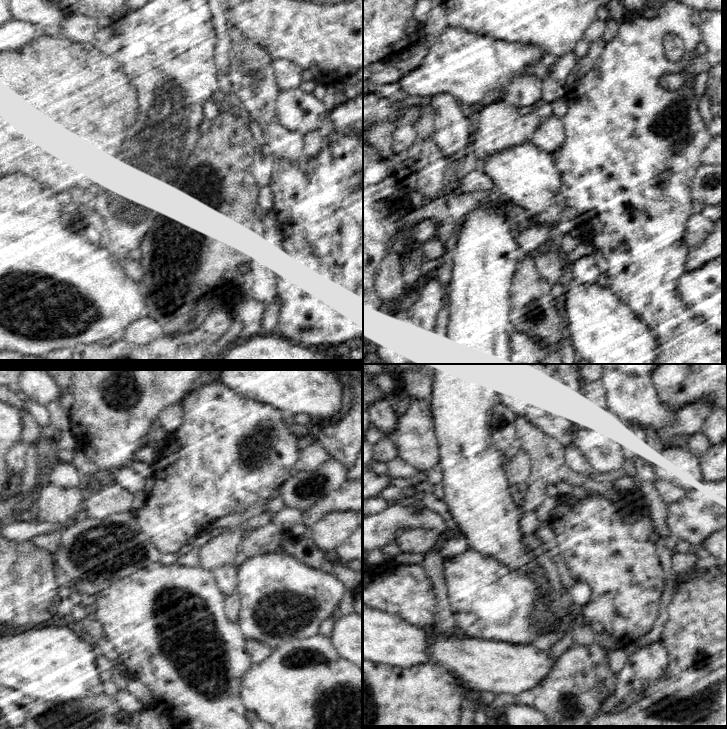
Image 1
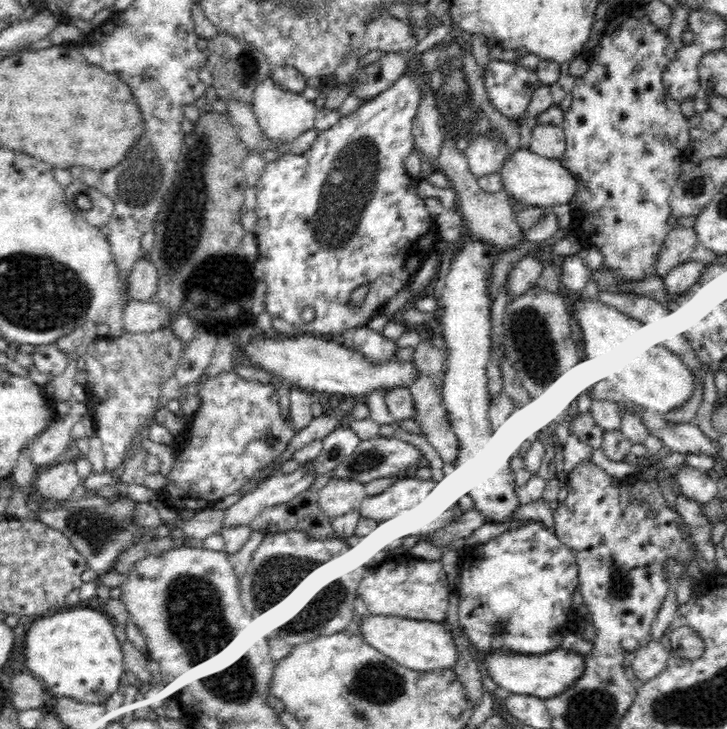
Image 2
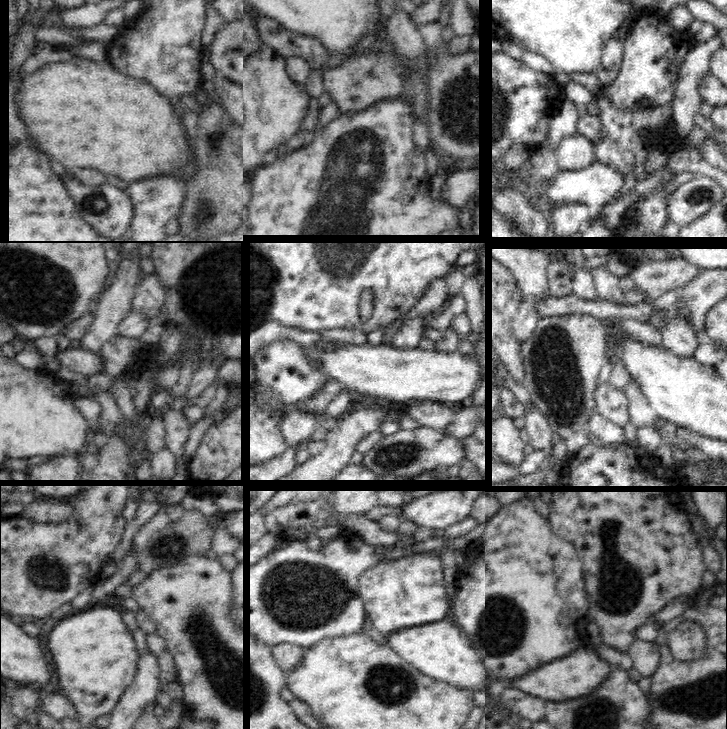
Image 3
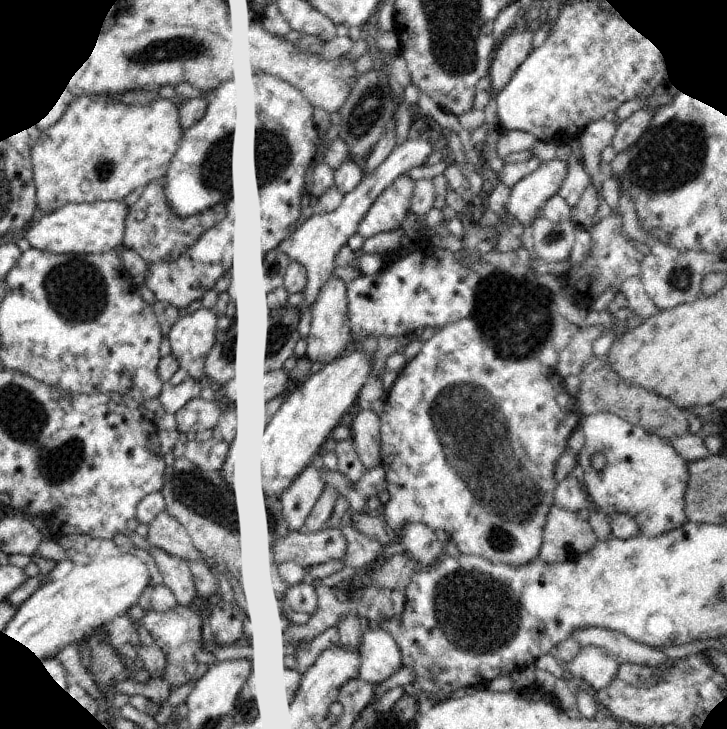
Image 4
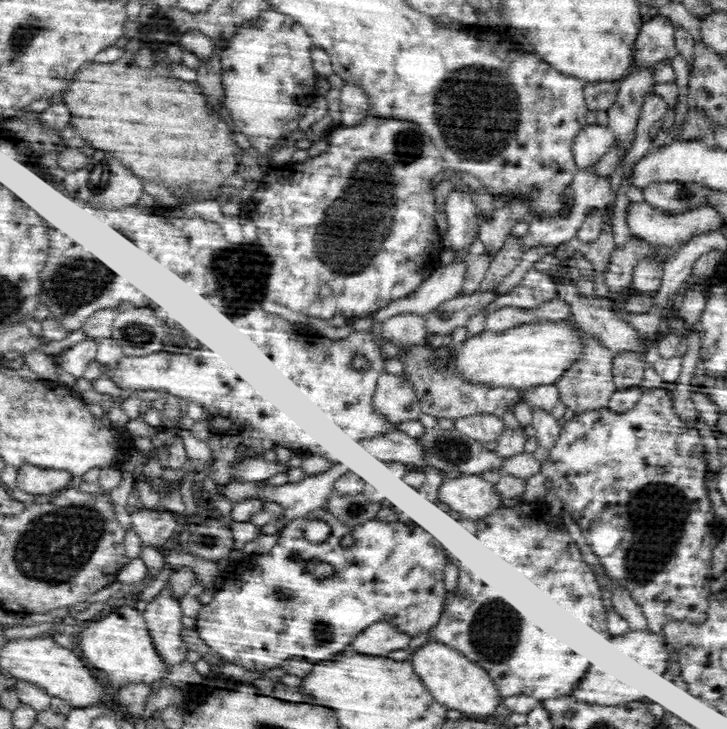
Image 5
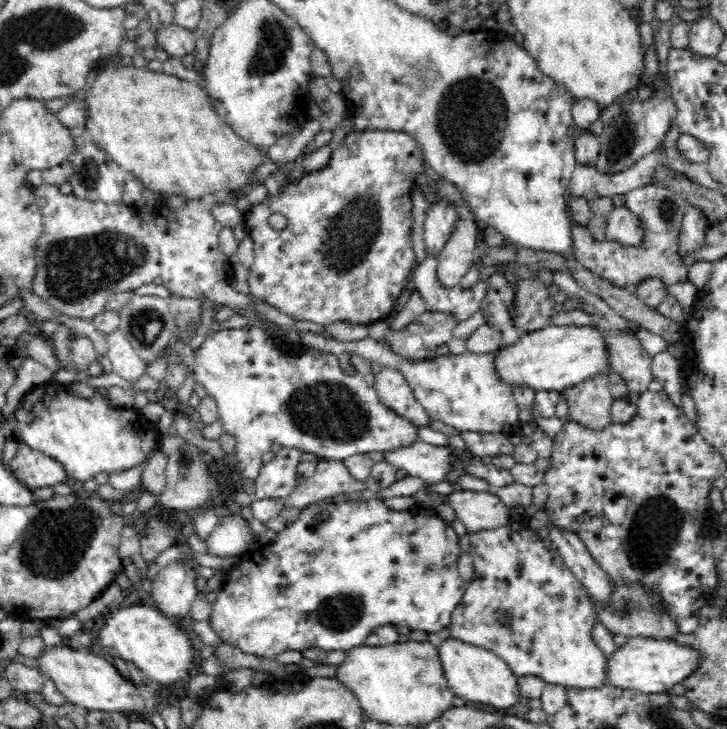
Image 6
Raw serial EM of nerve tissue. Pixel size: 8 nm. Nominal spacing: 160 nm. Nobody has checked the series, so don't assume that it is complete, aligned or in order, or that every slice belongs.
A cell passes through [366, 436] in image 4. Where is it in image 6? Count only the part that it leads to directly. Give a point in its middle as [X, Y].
[456, 258]

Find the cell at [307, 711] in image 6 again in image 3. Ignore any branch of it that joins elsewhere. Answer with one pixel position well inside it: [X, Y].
[227, 678]

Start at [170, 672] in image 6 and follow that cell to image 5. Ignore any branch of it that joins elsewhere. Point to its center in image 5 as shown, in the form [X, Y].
[120, 647]

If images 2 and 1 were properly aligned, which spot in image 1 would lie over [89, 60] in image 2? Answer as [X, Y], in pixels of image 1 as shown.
[98, 51]

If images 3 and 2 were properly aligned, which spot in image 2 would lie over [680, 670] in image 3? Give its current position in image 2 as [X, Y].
[684, 669]

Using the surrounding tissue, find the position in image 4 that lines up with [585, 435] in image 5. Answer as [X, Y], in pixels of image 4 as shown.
[150, 467]

